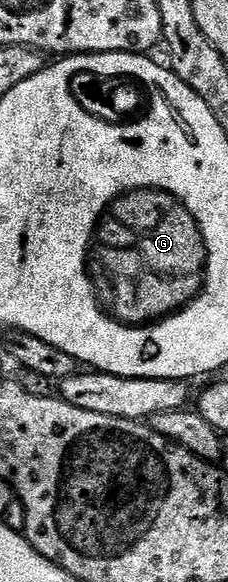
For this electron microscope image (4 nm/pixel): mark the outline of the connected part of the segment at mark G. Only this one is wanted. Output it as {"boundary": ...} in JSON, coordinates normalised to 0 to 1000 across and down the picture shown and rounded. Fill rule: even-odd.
{"boundary":[[[579,316],[575,326],[531,326],[482,369],[434,387],[430,419],[434,412],[439,460],[482,486],[531,495],[526,510],[482,522],[496,545],[526,529],[544,536],[579,536],[579,529],[737,529],[719,543],[649,543],[649,557],[737,557],[737,550],[886,512],[886,498],[912,488],[930,426],[912,426],[877,371],[754,323],[719,323],[719,316]],[[596,509],[614,509],[605,519],[579,515]]]}

